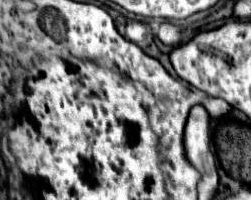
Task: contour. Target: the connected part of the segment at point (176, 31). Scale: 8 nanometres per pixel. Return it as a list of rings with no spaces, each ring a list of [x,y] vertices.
[[[161,23],[159,31],[157,31],[157,37],[159,37],[165,45],[175,47],[175,45],[179,45],[181,29],[179,29],[179,27],[175,27],[175,25],[171,25],[171,23]]]

